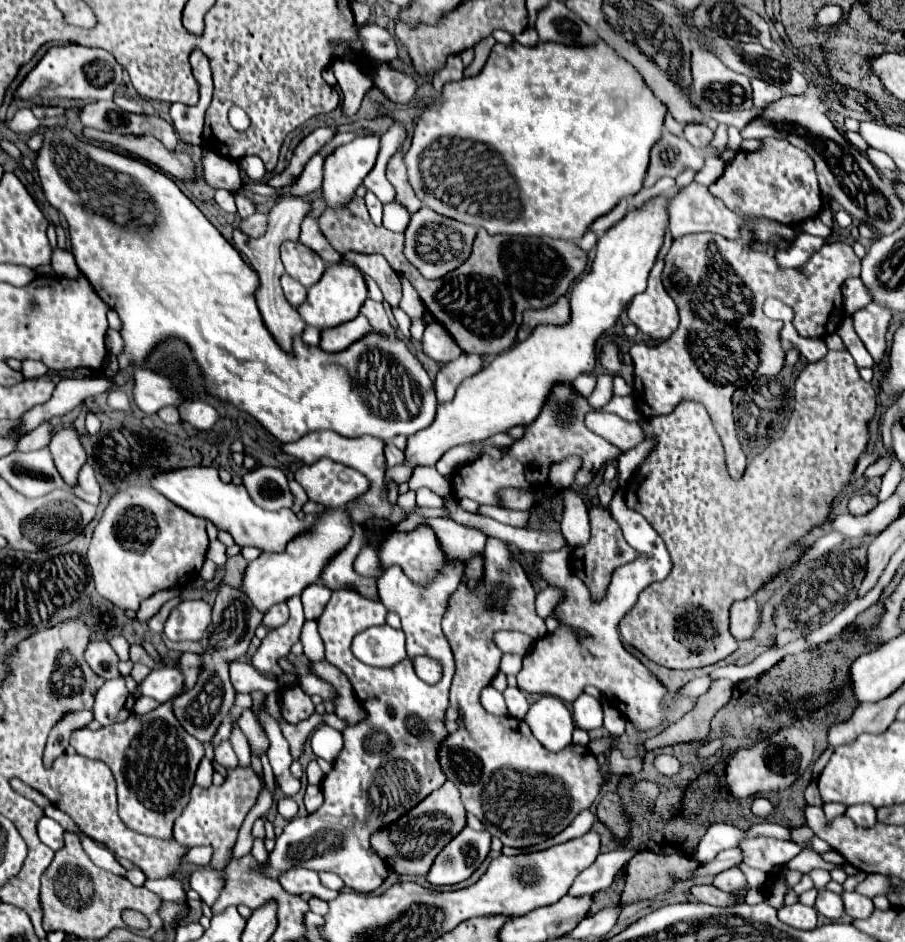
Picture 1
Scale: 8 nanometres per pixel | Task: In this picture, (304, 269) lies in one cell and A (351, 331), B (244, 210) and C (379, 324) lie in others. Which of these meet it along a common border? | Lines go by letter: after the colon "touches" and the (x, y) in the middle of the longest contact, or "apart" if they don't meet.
A: apart
B: apart
C: apart

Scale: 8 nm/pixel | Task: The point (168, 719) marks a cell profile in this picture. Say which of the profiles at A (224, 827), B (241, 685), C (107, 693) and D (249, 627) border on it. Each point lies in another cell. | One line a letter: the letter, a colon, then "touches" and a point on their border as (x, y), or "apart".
A: touches (180, 812)
B: apart
C: touches (118, 722)
D: touches (182, 726)

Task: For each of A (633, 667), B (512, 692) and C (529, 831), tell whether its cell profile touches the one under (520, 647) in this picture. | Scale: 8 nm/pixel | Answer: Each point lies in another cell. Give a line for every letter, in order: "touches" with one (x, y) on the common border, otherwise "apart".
A: touches (530, 648)
B: apart
C: touches (497, 631)

